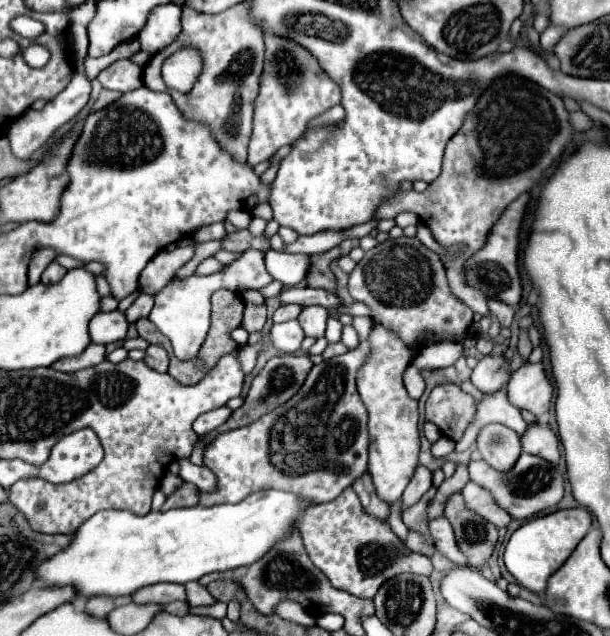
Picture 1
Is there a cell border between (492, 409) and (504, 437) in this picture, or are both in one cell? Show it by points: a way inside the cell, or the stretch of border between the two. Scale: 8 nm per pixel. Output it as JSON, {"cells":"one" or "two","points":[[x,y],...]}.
{"cells":"two","points":[[475,443],[476,437],[478,436],[480,429],[484,425],[490,423],[504,424],[505,426],[507,426],[507,428],[512,428],[520,437]]}

